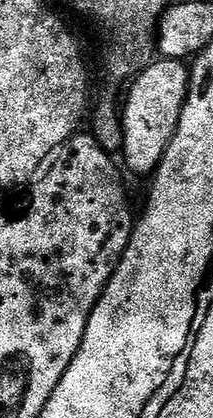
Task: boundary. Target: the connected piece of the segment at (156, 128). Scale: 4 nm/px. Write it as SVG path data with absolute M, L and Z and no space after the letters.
M156 58L151 65L138 73L126 89L127 101L121 104L123 121L123 150L121 159L131 172L150 177L163 161L165 150L179 125L183 104L187 101L187 87L191 73L183 60Z

